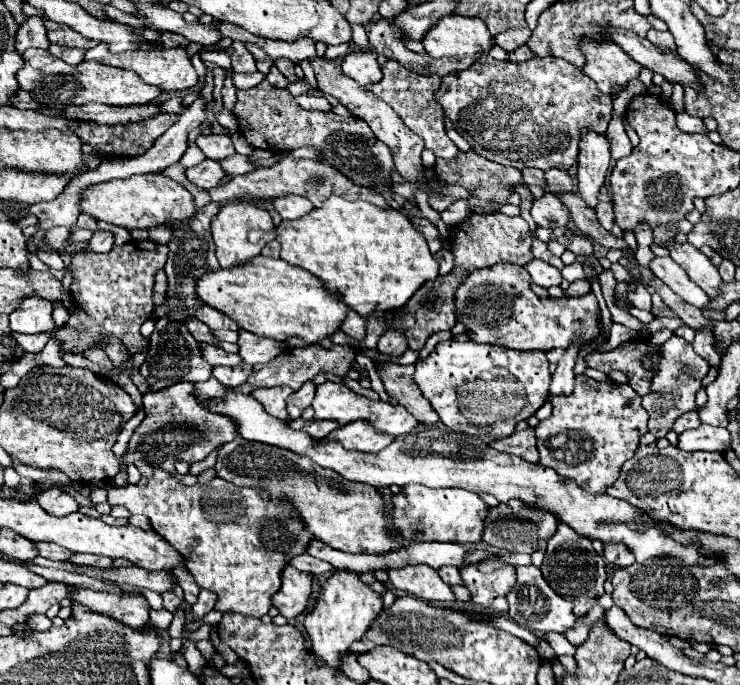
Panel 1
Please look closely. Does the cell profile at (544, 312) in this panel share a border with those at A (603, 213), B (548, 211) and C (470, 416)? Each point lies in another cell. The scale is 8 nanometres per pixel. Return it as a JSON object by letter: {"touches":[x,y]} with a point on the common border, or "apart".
{"A":"apart","B":"apart","C":{"touches":[508,347]}}

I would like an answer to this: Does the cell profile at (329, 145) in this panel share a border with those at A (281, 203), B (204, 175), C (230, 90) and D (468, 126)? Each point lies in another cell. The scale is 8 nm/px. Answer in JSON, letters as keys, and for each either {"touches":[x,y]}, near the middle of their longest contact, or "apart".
{"A":"apart","B":"apart","C":{"touches":[236,101]},"D":"apart"}

